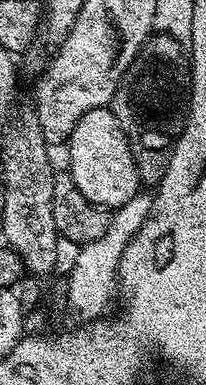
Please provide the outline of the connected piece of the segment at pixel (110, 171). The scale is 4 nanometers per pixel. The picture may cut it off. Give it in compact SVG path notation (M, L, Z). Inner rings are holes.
M110 108L94 109L85 114L71 132L66 149L67 157L71 160L69 172L73 183L77 183L77 191L81 191L89 203L114 211L141 192L131 142Z

